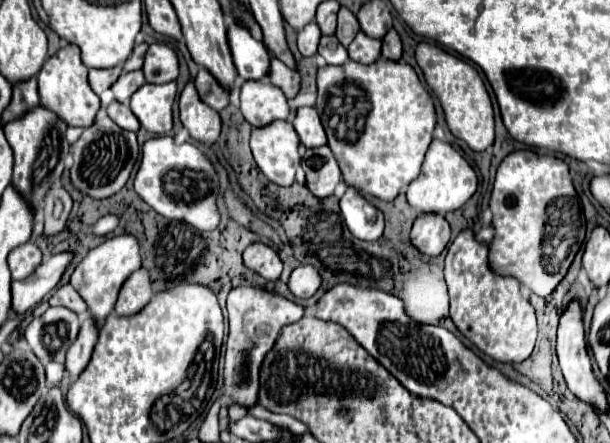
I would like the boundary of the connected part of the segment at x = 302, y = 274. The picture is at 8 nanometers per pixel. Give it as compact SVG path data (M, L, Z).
M300 265L292 271L288 279L288 289L298 299L312 297L320 287L320 275L312 265Z

